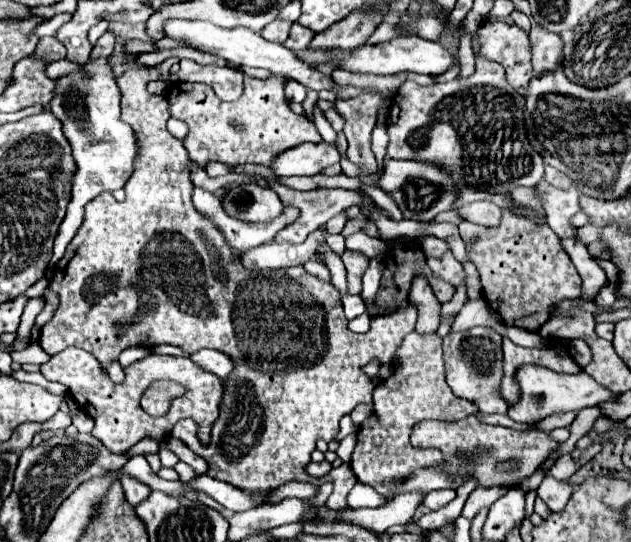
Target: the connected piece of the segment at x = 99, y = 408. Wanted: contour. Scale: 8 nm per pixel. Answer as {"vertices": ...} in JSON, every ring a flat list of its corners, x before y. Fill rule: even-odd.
{"vertices":[[66,348,60,354,52,356,46,364,42,364,42,374,48,380,62,382,64,386,68,386,70,394,78,402,78,408,92,416,94,428,90,434,94,438,98,438,110,452,124,452,146,436,152,436,162,442,170,434,172,426,180,420,180,408,170,408,170,412,172,412,170,422,162,422,162,418,148,416,140,406,140,398,142,398,144,390,154,380,164,380,164,378,180,382,182,386,188,388,188,418,192,418,198,424,200,442,202,444,210,442,210,426,218,418,218,404,220,404,222,392,224,392,222,380,218,376,210,374,210,380,206,380,208,378,206,372,202,372,190,358,162,356,162,354,154,354,154,352,142,360,126,366,124,372,126,372,124,382,112,384,108,374,100,368,100,362,92,354,88,354,86,350,80,350,80,348]]}

